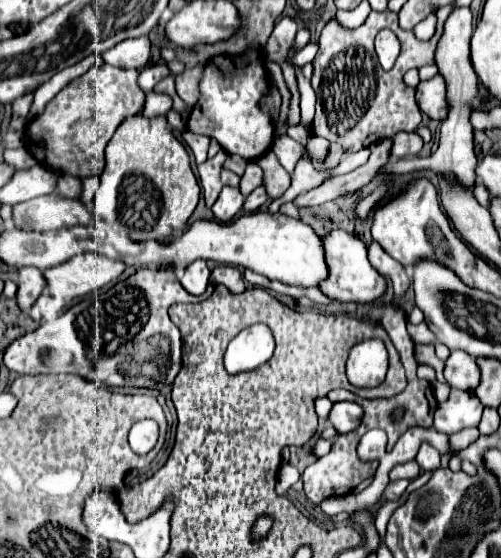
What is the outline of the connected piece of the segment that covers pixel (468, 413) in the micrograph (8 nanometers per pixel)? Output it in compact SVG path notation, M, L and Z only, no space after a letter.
M452 389L450 399L436 409L434 427L442 433L456 433L480 423L480 401L470 391Z

